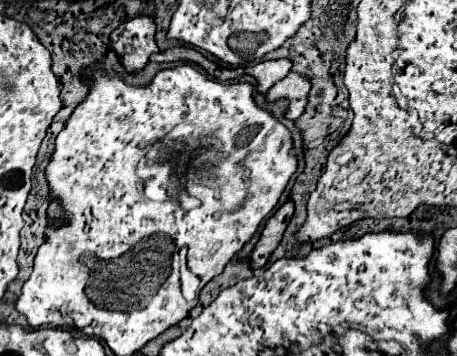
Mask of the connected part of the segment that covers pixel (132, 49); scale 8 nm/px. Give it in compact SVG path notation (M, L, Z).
M137 16L111 32L111 48L127 72L145 68L151 54L159 52L155 44L155 22L149 16Z

